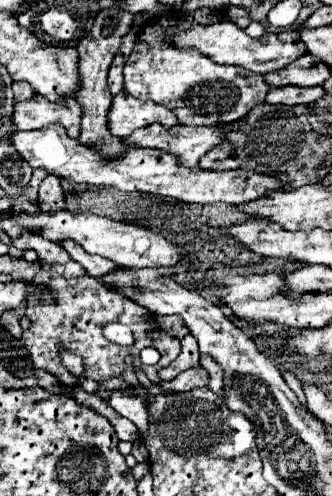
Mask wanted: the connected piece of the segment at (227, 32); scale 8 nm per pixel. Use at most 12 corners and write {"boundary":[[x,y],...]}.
{"boundary":[[228,20],[166,42],[268,74],[306,54],[298,30],[250,38]]}

